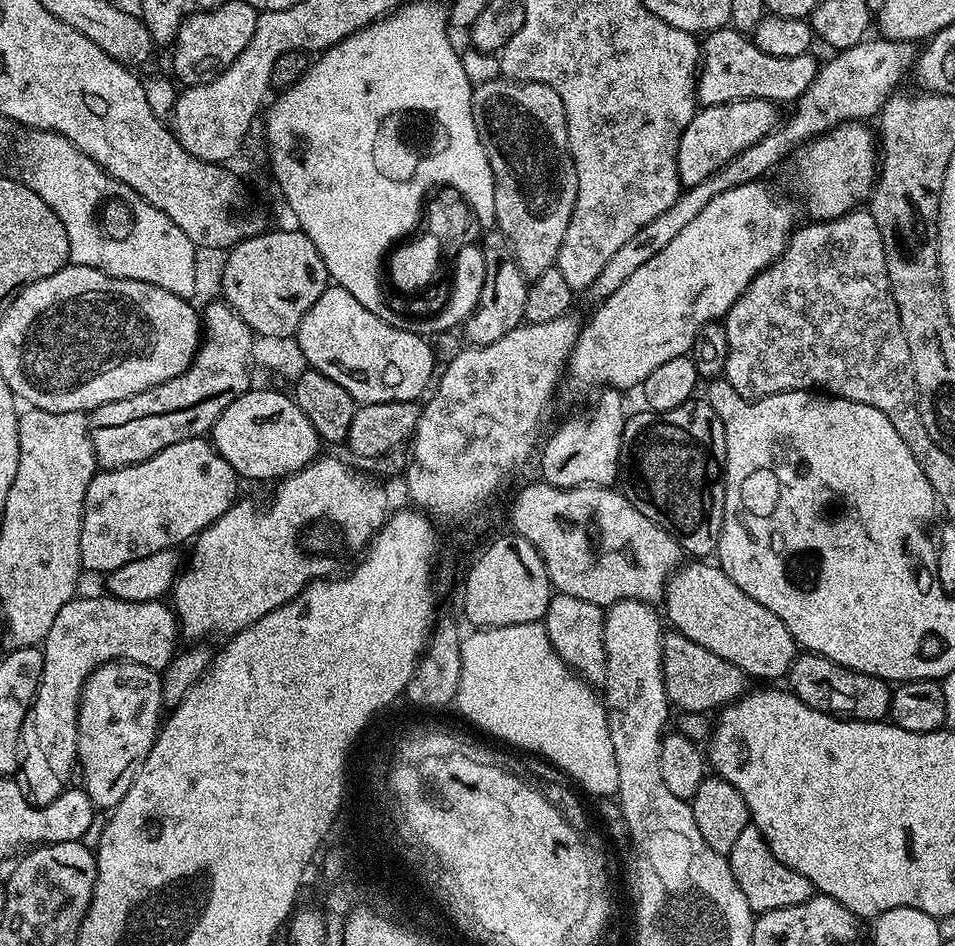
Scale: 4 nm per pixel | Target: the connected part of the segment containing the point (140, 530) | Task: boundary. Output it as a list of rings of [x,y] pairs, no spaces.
[[[199,436],[166,446],[166,450],[162,450],[157,456],[137,464],[97,471],[84,499],[84,529],[80,535],[81,565],[89,573],[107,574],[156,551],[175,549],[183,540],[191,541],[205,528],[209,528],[219,516],[226,514],[231,504],[236,503],[236,491],[240,484],[242,485],[241,477],[237,476],[230,462],[222,458],[211,439]]]

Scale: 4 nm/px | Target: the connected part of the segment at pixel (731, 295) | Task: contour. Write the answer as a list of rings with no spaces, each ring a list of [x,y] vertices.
[[[760,180],[750,181],[749,184],[734,186],[733,189],[726,190],[725,193],[718,194],[712,201],[707,202],[702,212],[696,218],[691,219],[689,223],[681,231],[676,238],[671,239],[670,244],[665,249],[659,250],[658,254],[650,258],[630,275],[626,282],[615,290],[614,294],[606,298],[603,303],[595,305],[596,313],[583,323],[578,338],[574,342],[572,352],[566,361],[567,379],[572,379],[580,388],[599,389],[601,386],[609,388],[618,388],[627,390],[627,388],[639,389],[643,385],[646,378],[650,378],[650,374],[654,374],[654,370],[658,370],[658,366],[662,366],[662,362],[670,362],[670,358],[678,358],[679,356],[687,356],[691,353],[692,343],[698,334],[698,330],[702,330],[702,326],[706,326],[709,322],[719,321],[728,313],[730,306],[734,306],[734,302],[738,302],[738,298],[748,289],[750,282],[764,268],[774,263],[782,253],[784,247],[788,245],[788,238],[792,235],[797,227],[796,212],[783,200],[780,196],[775,196],[766,183]]]

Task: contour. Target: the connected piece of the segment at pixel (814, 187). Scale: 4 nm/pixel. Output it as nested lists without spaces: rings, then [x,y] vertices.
[[[859,119],[845,120],[812,139],[790,156],[788,184],[804,199],[813,221],[833,220],[859,209],[869,199],[878,175],[878,140]]]

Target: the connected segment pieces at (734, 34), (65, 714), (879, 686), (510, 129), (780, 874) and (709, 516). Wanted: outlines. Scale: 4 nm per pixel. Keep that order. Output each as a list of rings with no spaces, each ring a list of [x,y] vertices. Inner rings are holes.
[[[731,26],[707,33],[702,40],[696,99],[701,105],[725,104],[735,100],[789,100],[795,102],[814,82],[818,61],[811,51],[793,56],[771,56],[758,50],[755,39]]]
[[[80,594],[70,602],[66,602],[66,606],[62,606],[62,610],[58,610],[58,618],[54,618],[54,626],[50,626],[50,630],[46,634],[43,642],[44,649],[44,665],[42,666],[42,674],[40,675],[40,685],[36,691],[36,697],[32,699],[32,711],[30,713],[30,732],[36,735],[36,752],[40,755],[39,763],[51,771],[51,775],[55,779],[67,782],[72,773],[73,766],[78,762],[76,751],[78,750],[78,726],[80,725],[80,697],[84,695],[84,683],[90,678],[92,671],[98,666],[109,664],[112,660],[129,660],[135,664],[141,664],[147,668],[155,668],[163,670],[172,663],[172,657],[177,655],[176,636],[178,640],[178,621],[176,613],[163,599],[152,601],[122,601],[117,597],[109,594]]]
[[[800,654],[788,667],[787,687],[806,706],[819,712],[853,720],[884,720],[892,711],[892,688],[889,681],[862,674],[825,656]]]
[[[495,79],[484,80],[473,87],[474,126],[494,174],[495,227],[504,231],[512,247],[511,259],[515,260],[525,280],[530,282],[555,265],[562,238],[566,238],[566,226],[570,226],[570,214],[578,194],[578,178],[572,155],[568,153],[568,123],[562,98],[558,98],[555,90],[545,84]]]
[[[751,822],[746,826],[746,830],[742,830],[742,834],[738,834],[734,846],[730,846],[727,857],[730,870],[738,886],[742,886],[742,894],[746,894],[746,902],[750,902],[753,913],[759,914],[805,904],[814,894],[810,881],[802,874],[798,874],[798,870],[790,870],[786,862],[778,859],[774,850],[770,850],[764,835]]]
[[[693,398],[674,410],[643,410],[627,417],[620,443],[620,470],[625,498],[646,514],[650,522],[662,526],[692,558],[708,558],[720,541],[724,517],[724,439],[723,424],[704,398]]]

